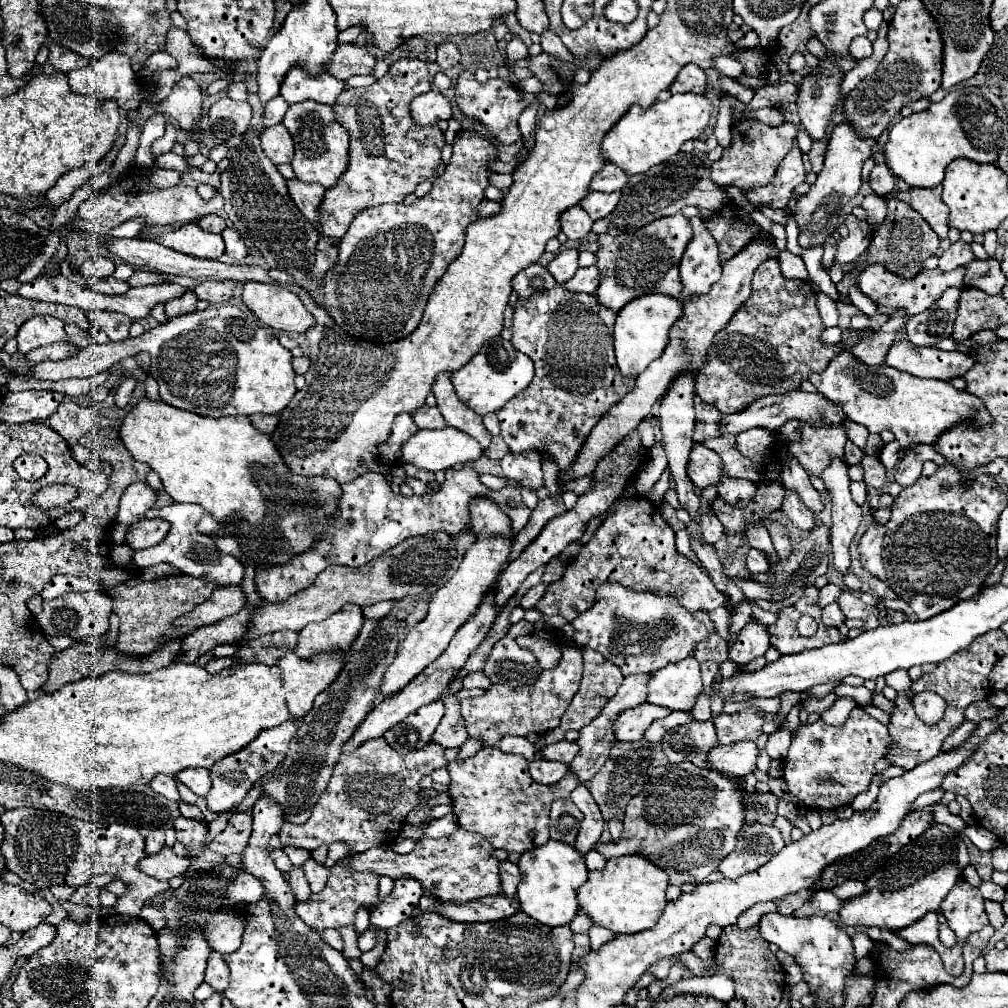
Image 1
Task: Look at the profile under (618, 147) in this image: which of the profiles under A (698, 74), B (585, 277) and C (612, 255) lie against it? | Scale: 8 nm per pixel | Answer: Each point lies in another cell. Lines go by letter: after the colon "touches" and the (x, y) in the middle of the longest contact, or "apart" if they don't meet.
A: touches (688, 92)
B: apart
C: apart

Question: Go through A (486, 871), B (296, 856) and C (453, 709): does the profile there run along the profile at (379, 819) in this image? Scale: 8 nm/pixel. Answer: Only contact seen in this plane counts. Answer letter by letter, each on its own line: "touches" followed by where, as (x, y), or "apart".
A: touches (368, 849)
B: touches (297, 847)
C: touches (438, 744)

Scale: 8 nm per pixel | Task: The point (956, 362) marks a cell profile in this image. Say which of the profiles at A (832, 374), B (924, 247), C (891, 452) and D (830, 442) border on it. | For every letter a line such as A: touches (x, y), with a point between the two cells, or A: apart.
A: touches (915, 375)
B: apart
C: apart
D: apart

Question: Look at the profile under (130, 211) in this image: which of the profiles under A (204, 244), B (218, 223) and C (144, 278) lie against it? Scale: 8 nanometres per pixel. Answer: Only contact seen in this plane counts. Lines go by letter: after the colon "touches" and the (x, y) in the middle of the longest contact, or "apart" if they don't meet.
A: touches (172, 226)
B: touches (205, 215)
C: apart

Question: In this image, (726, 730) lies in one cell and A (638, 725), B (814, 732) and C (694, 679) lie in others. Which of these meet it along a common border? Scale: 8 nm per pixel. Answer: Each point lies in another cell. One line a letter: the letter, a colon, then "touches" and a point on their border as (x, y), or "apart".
A: apart
B: apart
C: apart

